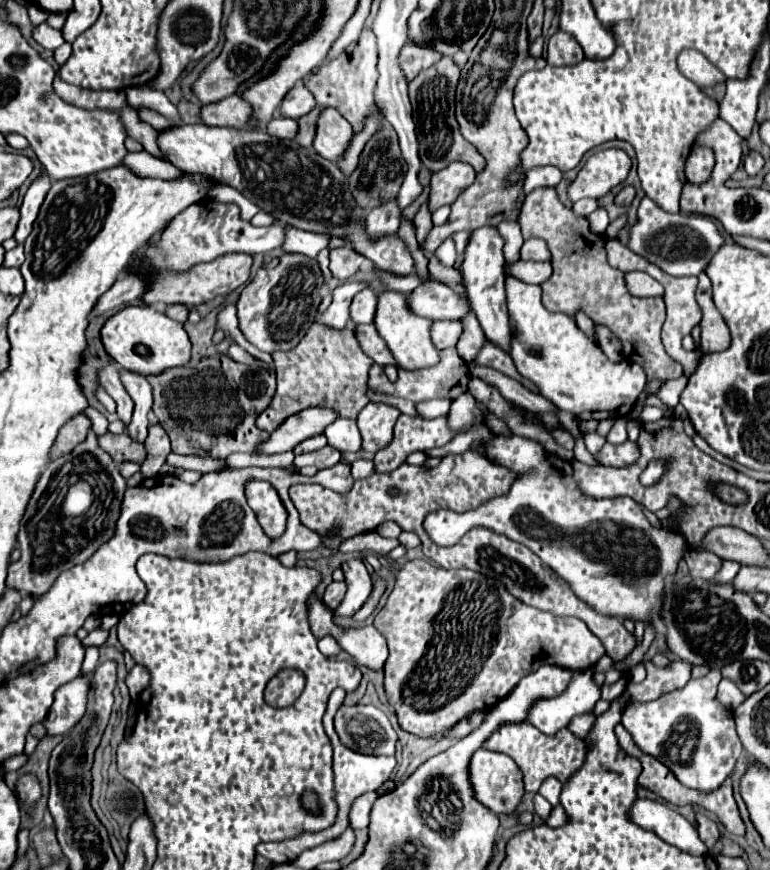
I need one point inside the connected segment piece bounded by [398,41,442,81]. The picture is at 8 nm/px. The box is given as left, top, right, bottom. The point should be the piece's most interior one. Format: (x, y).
(414, 58)

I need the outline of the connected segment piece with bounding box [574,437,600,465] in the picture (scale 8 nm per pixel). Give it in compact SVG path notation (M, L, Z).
M582 437L576 441L576 447L574 447L574 457L576 457L578 461L586 463L586 465L600 465L600 463L598 463L598 459L594 459L594 455L590 455L590 453L586 451Z

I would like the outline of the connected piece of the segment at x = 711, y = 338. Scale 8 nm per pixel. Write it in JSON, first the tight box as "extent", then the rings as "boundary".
{"extent":[696,273,730,353],"boundary":[[[702,273],[702,275],[698,275],[698,281],[700,283],[698,283],[698,291],[696,291],[696,301],[702,309],[700,349],[702,349],[702,353],[712,353],[712,351],[726,349],[730,345],[730,333],[728,333],[728,327],[726,327],[722,315],[718,313],[718,309],[712,301],[710,279],[708,279],[706,273]]]}

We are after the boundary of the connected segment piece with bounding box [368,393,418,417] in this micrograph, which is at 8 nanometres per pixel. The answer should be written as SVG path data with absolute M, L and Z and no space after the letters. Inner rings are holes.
M368 393L370 395L370 399L372 401L382 401L382 403L390 403L390 405L394 405L394 407L398 407L402 413L406 413L406 415L418 415L418 411L416 411L416 405L412 403L412 401L400 401L400 399L394 399L394 397L390 397L390 399L384 399L384 397L374 397L372 393Z

